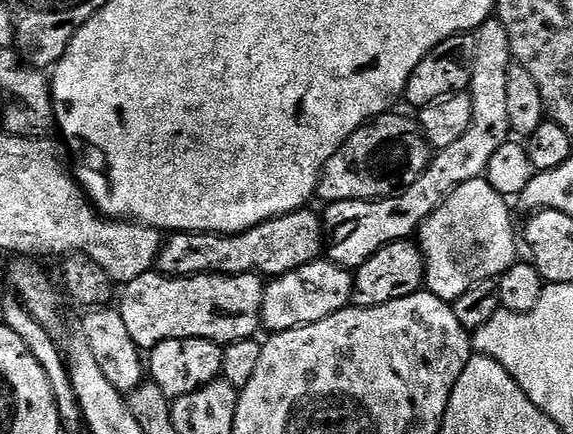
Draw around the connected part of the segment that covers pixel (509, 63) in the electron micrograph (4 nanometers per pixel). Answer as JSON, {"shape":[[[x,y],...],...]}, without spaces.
{"shape":[[[499,17],[488,19],[474,32],[474,69],[467,89],[474,105],[470,127],[462,133],[462,137],[458,137],[458,141],[454,141],[454,145],[446,145],[446,149],[435,152],[418,181],[403,191],[389,195],[387,199],[347,199],[327,204],[322,211],[322,222],[329,263],[355,269],[374,257],[378,249],[399,239],[411,240],[426,217],[430,217],[430,213],[434,213],[434,209],[438,209],[438,205],[442,205],[454,189],[458,189],[458,185],[466,185],[466,181],[474,181],[487,172],[490,157],[494,157],[494,153],[498,153],[498,149],[502,149],[502,145],[510,139],[506,84],[513,65],[510,33],[506,33],[506,25],[502,25]]]}

